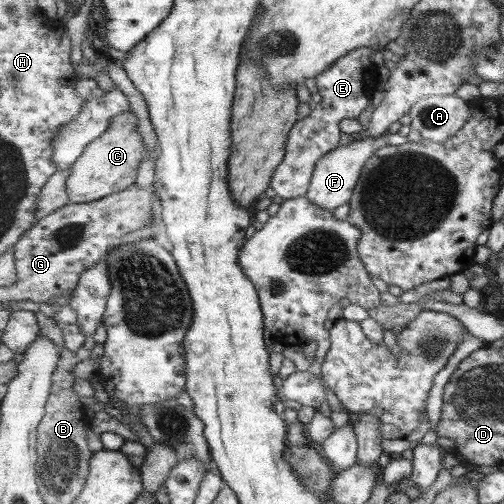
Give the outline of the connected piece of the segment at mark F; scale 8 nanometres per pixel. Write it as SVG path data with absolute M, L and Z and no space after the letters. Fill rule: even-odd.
M387 133L379 136L379 138L363 135L357 137L352 142L348 140L347 143L347 140L345 140L343 144L335 147L335 150L328 152L319 159L314 170L313 179L311 180L309 193L307 193L306 197L315 206L319 206L323 210L329 210L329 212L333 212L344 204L350 204L355 189L357 189L357 184L361 181L362 172L366 168L366 164L374 158L378 150L382 150L388 144L389 138L387 138Z

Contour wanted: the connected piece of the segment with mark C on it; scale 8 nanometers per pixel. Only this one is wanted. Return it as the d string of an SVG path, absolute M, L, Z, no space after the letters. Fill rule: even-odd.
M131 111L115 115L106 133L95 139L72 166L71 177L67 179L70 202L77 204L95 202L127 191L137 182L144 154L145 144L141 134L137 132L137 117Z

